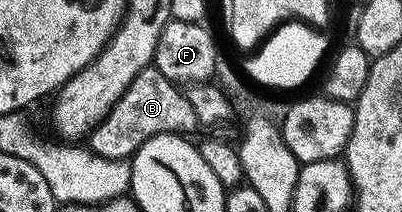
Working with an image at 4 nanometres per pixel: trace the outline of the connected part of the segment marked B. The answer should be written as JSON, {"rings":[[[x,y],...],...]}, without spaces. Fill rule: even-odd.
{"rings":[[[155,65],[146,67],[139,73],[131,85],[127,87],[127,91],[123,93],[123,97],[114,104],[113,109],[109,111],[107,116],[96,128],[89,134],[89,148],[91,152],[110,159],[127,160],[135,155],[136,151],[143,145],[146,140],[156,135],[166,134],[193,134],[192,131],[199,128],[199,122],[196,113],[187,97],[187,94],[165,74],[161,73]]]}

